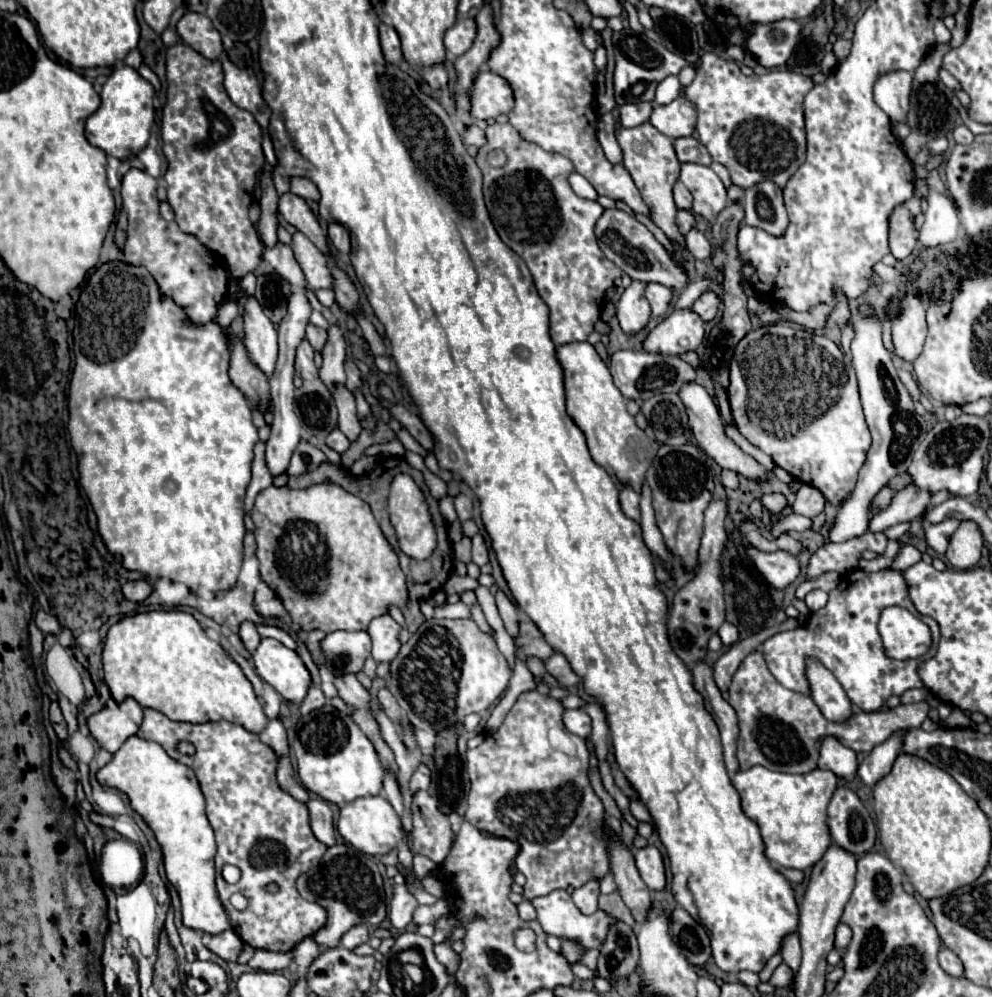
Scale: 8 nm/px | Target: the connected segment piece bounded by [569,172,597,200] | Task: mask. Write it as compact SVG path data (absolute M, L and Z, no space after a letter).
M571 172L571 174L569 174L569 184L571 184L571 188L575 190L577 196L581 196L581 198L591 198L591 200L597 198L597 192L593 190L593 186L591 186L581 174L577 174L577 172Z

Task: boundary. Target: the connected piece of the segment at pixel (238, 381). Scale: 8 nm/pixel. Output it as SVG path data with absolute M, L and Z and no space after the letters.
M227 328L229 332L229 350L231 350L231 368L229 368L229 376L233 380L233 384L253 402L259 404L261 410L265 410L265 404L269 402L271 394L269 394L269 380L261 374L261 370L257 370L257 366L253 366L247 360L247 352L245 346L237 340L237 336Z

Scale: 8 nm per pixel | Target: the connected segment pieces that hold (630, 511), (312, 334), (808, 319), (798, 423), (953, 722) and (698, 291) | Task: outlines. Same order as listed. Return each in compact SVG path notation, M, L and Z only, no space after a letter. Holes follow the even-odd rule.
M627 484L621 494L619 494L619 502L621 502L621 508L625 512L625 516L629 516L631 520L639 522L639 492Z
M307 326L307 338L309 338L313 350L321 352L325 348L325 342L327 342L327 332L321 328L315 328L315 326Z
M821 304L821 306L815 306L813 310L807 310L807 312L785 310L785 306L775 306L775 310L779 310L791 322L797 322L797 324L803 324L803 326L807 326L811 330L817 330L817 328L823 328L827 324L829 314L833 312L833 306Z
M771 324L747 332L735 346L729 364L729 404L737 430L757 448L773 458L797 480L815 486L835 506L839 506L853 490L857 474L865 462L871 446L871 434L865 424L855 370L835 342L825 336L813 334L801 326ZM767 406L773 412L773 428L787 434L767 434Z
M953 710L953 712L949 714L949 718L945 718L943 722L945 722L945 726L949 726L949 728L957 728L957 726L971 726L971 720L969 720L961 710Z
M703 278L703 280L695 280L695 282L691 282L683 292L681 292L681 296L679 296L679 300L675 302L675 308L679 308L679 310L683 310L683 308L691 308L691 304L705 292L705 288L711 284L711 280L709 278Z

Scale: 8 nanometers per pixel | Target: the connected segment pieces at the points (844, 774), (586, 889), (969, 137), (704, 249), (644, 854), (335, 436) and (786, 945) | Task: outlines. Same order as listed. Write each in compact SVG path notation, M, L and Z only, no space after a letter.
M825 736L821 740L819 768L833 770L839 778L853 780L857 774L857 754L851 748L843 746L837 738Z
M589 880L587 884L583 884L581 888L577 888L573 892L573 902L577 904L577 908L583 914L593 914L593 910L597 910L597 900L599 900L599 882L597 880Z
M957 126L957 128L953 130L953 138L955 138L957 144L971 144L971 142L975 140L973 132L971 132L967 126Z
M691 228L685 234L685 248L697 260L709 260L711 258L711 244L709 244L709 240L697 228Z
M645 846L641 850L635 850L635 862L637 870L651 890L661 890L665 886L665 868L661 852L655 846Z
M333 430L329 436L327 436L327 442L325 442L329 448L333 448L335 452L339 452L339 454L343 454L347 448L349 448L349 438L345 436L345 434L341 434L341 430Z
M789 934L789 938L785 938L781 946L781 956L783 956L783 962L793 970L793 980L795 980L797 970L801 966L801 946L799 946L797 934Z

